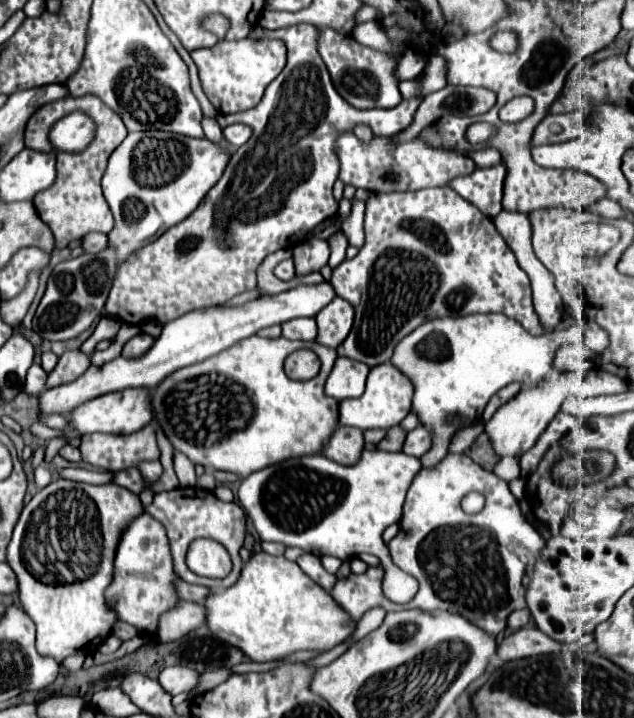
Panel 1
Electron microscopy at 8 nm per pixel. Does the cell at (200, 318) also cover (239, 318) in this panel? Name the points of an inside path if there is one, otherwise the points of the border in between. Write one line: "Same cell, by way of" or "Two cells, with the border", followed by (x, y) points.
Same cell, by way of (220, 318)

